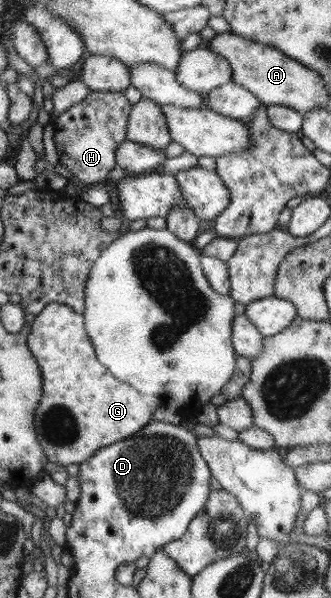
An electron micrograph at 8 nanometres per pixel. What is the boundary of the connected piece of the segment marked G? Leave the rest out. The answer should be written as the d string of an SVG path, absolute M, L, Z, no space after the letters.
M55 302L45 305L41 309L41 313L35 316L33 323L26 328L25 334L27 335L27 346L29 346L31 354L33 354L33 358L37 360L37 364L41 368L41 376L43 376L43 387L41 387L43 388L43 395L41 395L38 409L35 409L34 426L35 432L38 433L39 444L41 444L41 448L44 454L47 455L49 462L58 463L65 467L73 464L81 465L81 463L88 461L99 449L106 447L106 445L115 444L117 441L135 436L135 433L138 433L153 420L153 413L163 405L159 397L139 393L139 391L133 389L128 383L123 383L111 375L111 372L97 359L95 346L93 346L91 337L89 337L87 330L85 330L85 318L83 318L83 314L75 312L71 307Z

